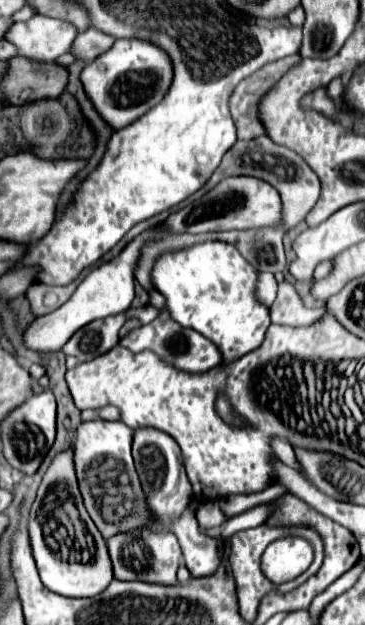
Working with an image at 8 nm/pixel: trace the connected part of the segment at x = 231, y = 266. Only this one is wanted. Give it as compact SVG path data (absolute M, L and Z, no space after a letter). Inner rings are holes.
M203 242L173 254L163 254L153 268L153 284L167 298L171 318L183 328L193 328L195 332L209 338L221 352L221 366L227 366L239 360L239 356L245 356L247 352L259 348L271 324L269 310L255 300L255 282L257 270L251 268L251 264L247 264L247 260L239 256L237 248L227 242Z

